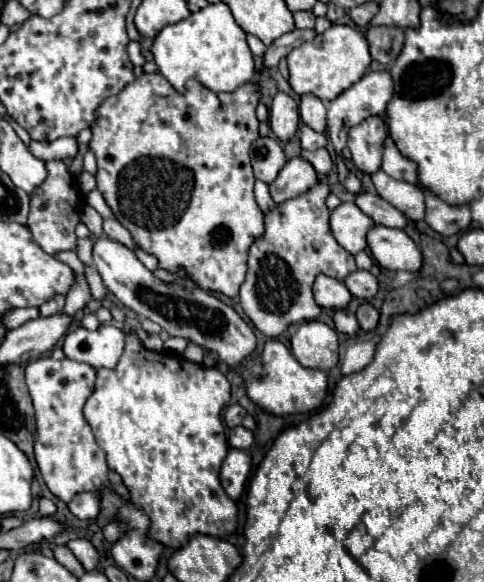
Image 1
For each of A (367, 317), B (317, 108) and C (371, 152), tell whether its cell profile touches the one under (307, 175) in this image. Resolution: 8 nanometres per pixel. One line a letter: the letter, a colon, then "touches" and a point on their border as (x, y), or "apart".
A: apart
B: apart
C: apart

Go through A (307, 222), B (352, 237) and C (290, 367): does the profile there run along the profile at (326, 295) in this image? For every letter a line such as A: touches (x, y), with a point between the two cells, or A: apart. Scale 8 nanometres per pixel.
A: touches (313, 285)
B: apart
C: apart

